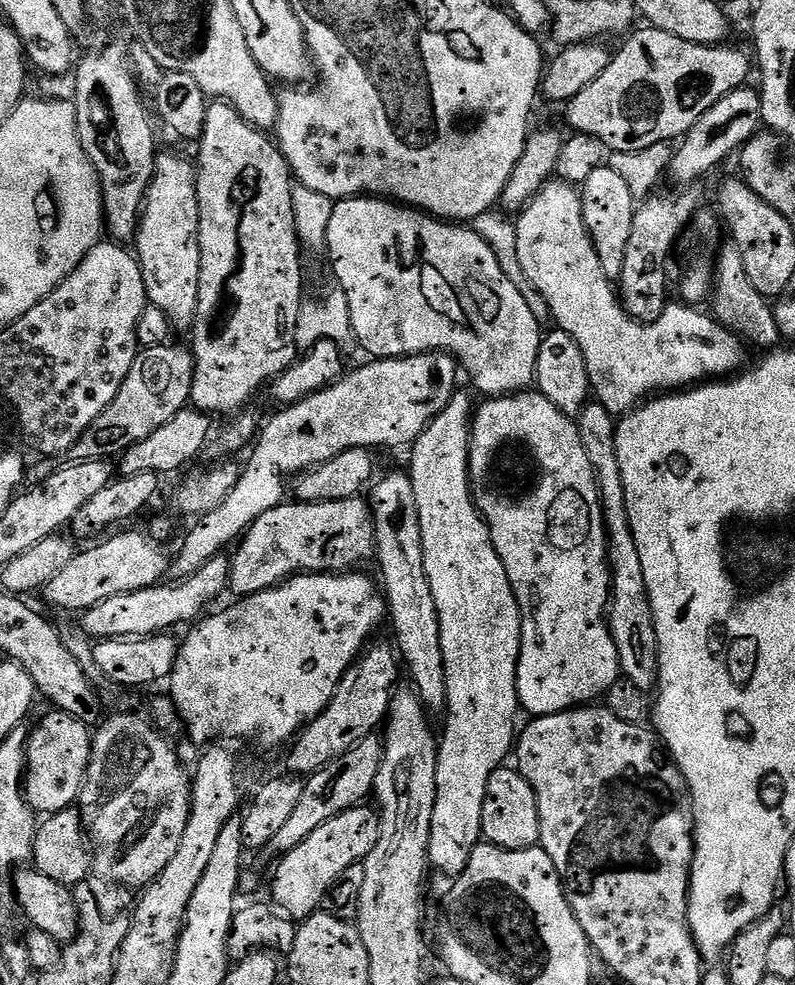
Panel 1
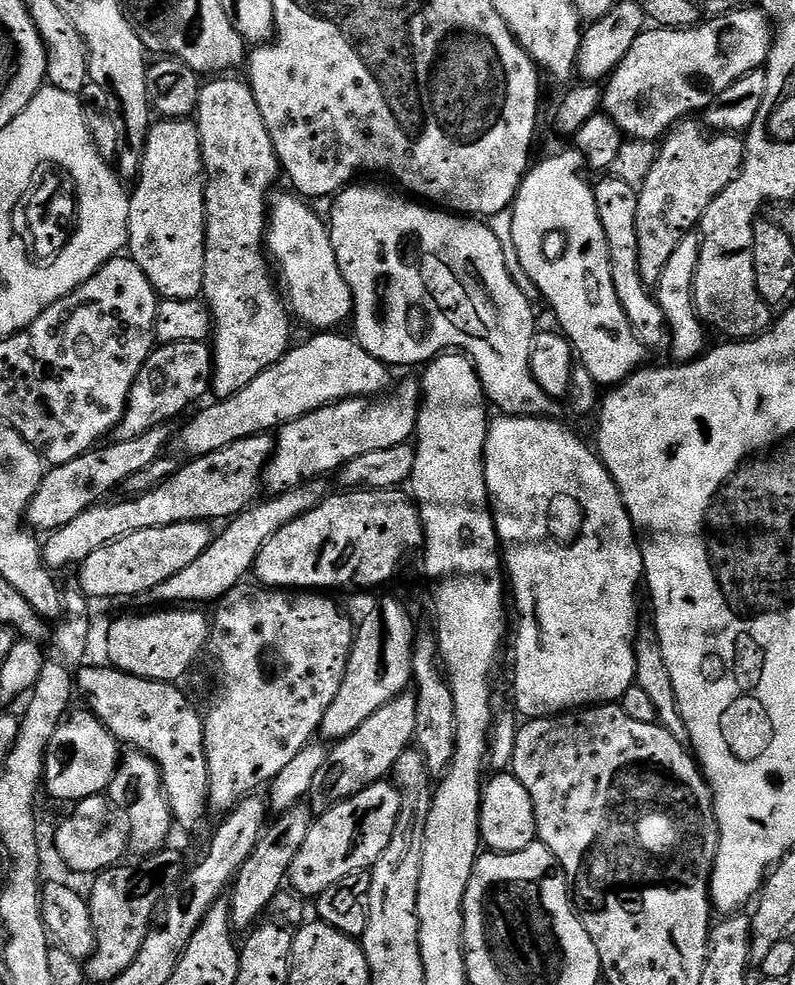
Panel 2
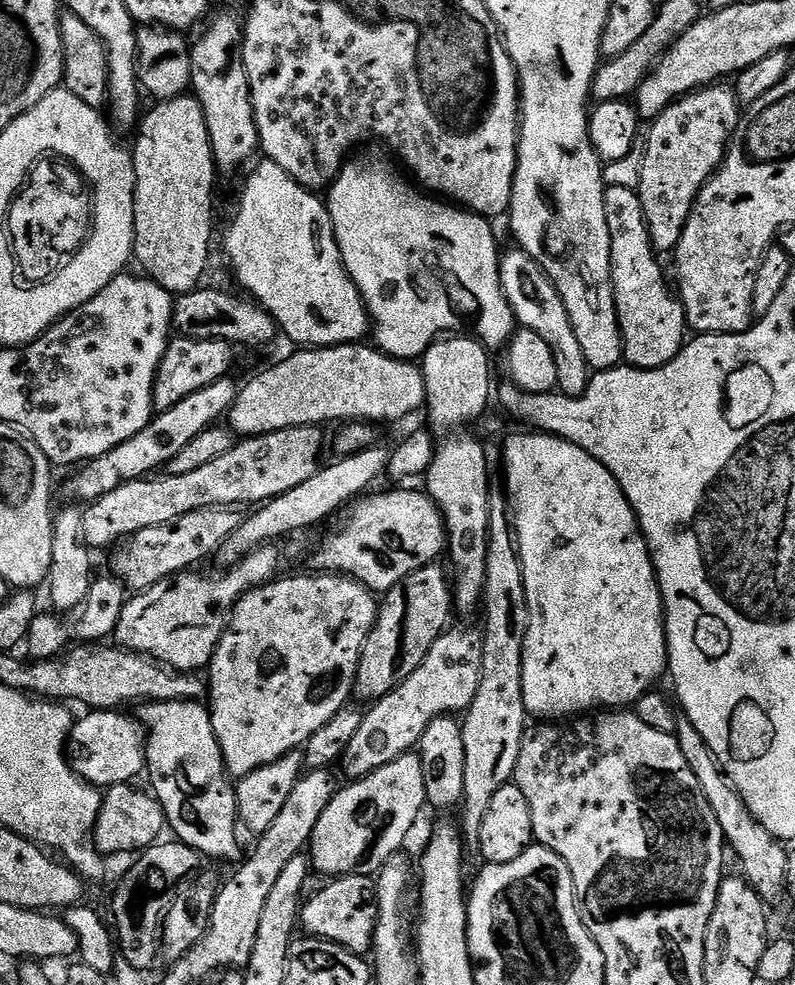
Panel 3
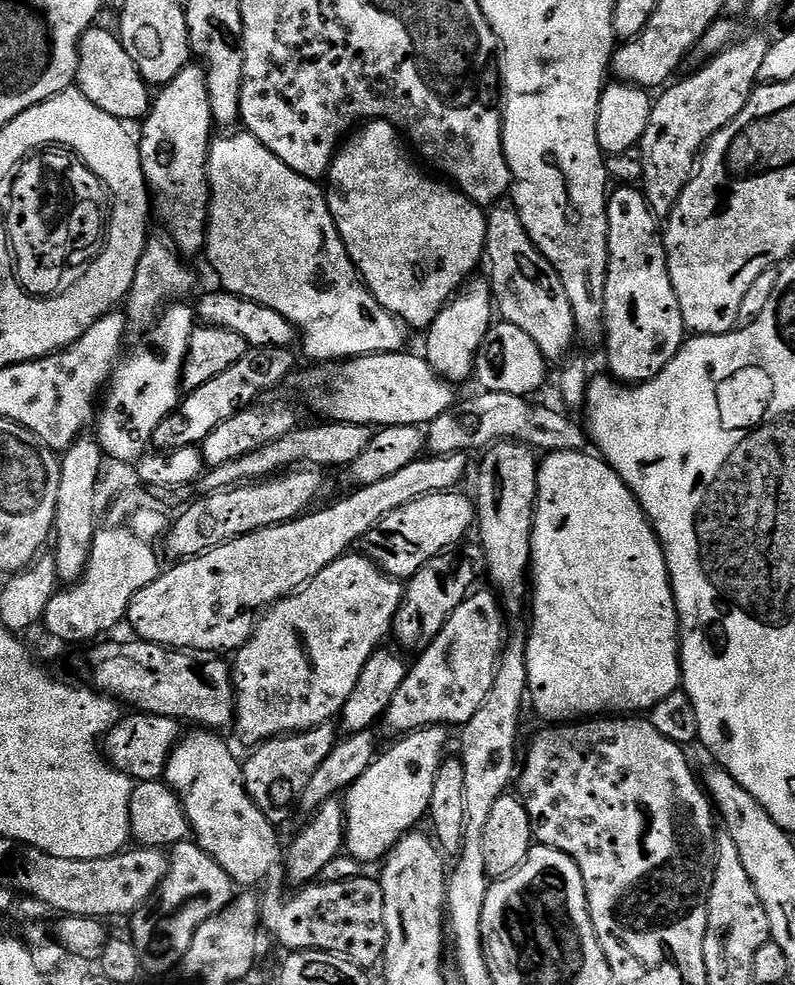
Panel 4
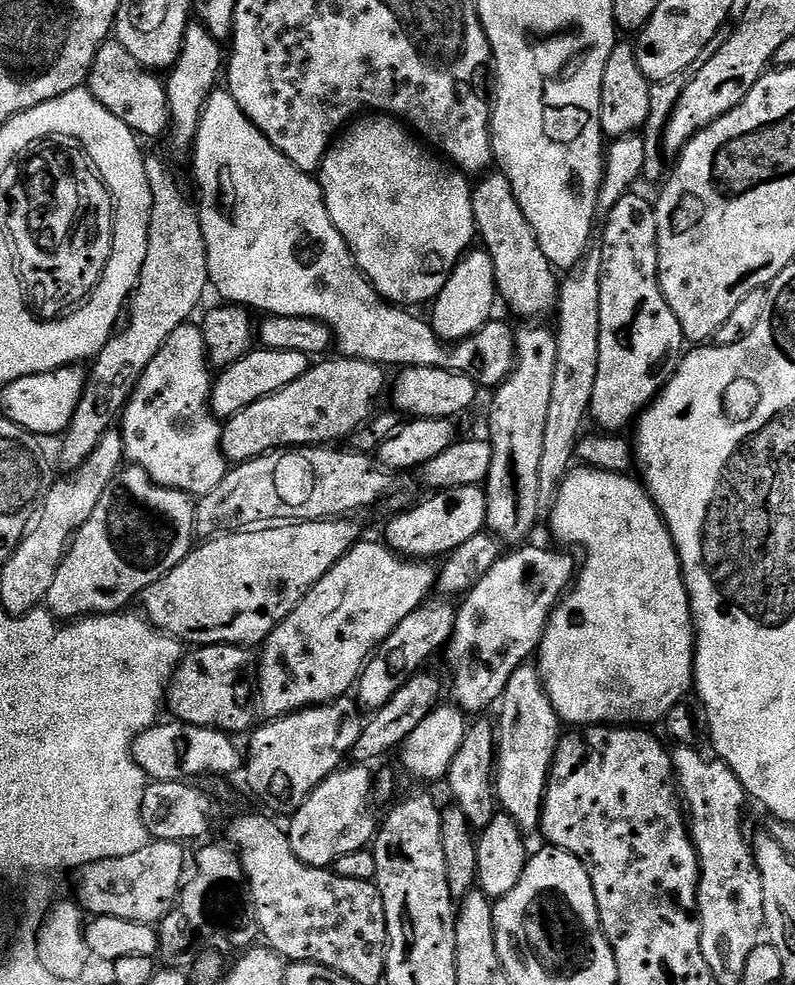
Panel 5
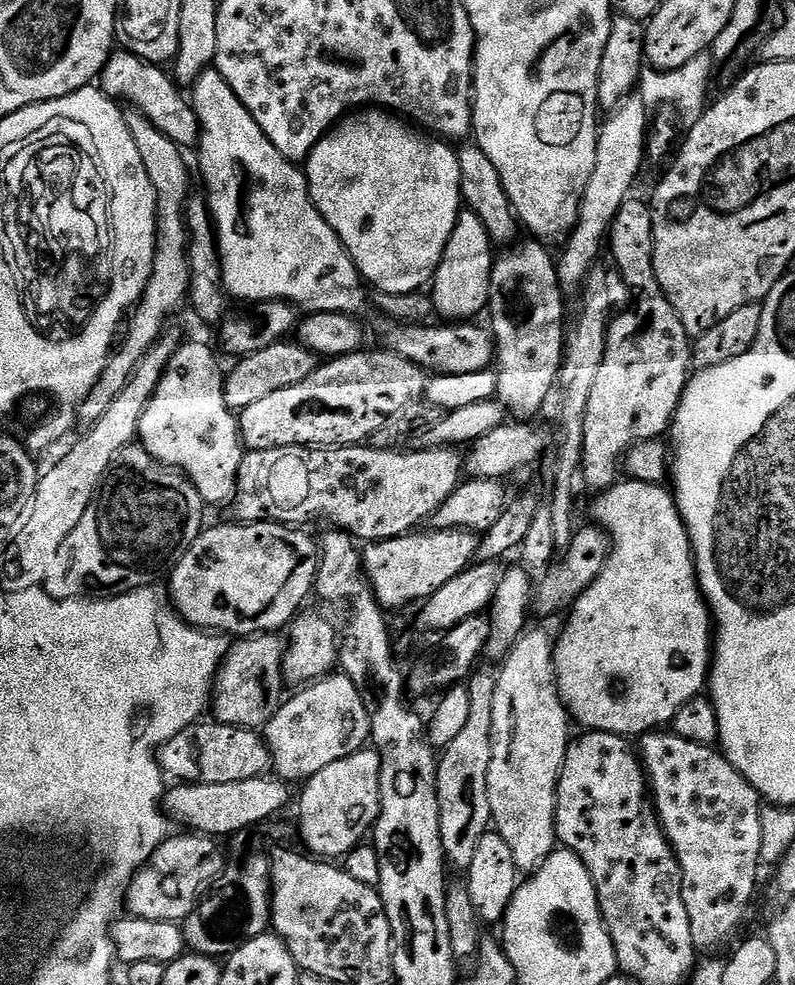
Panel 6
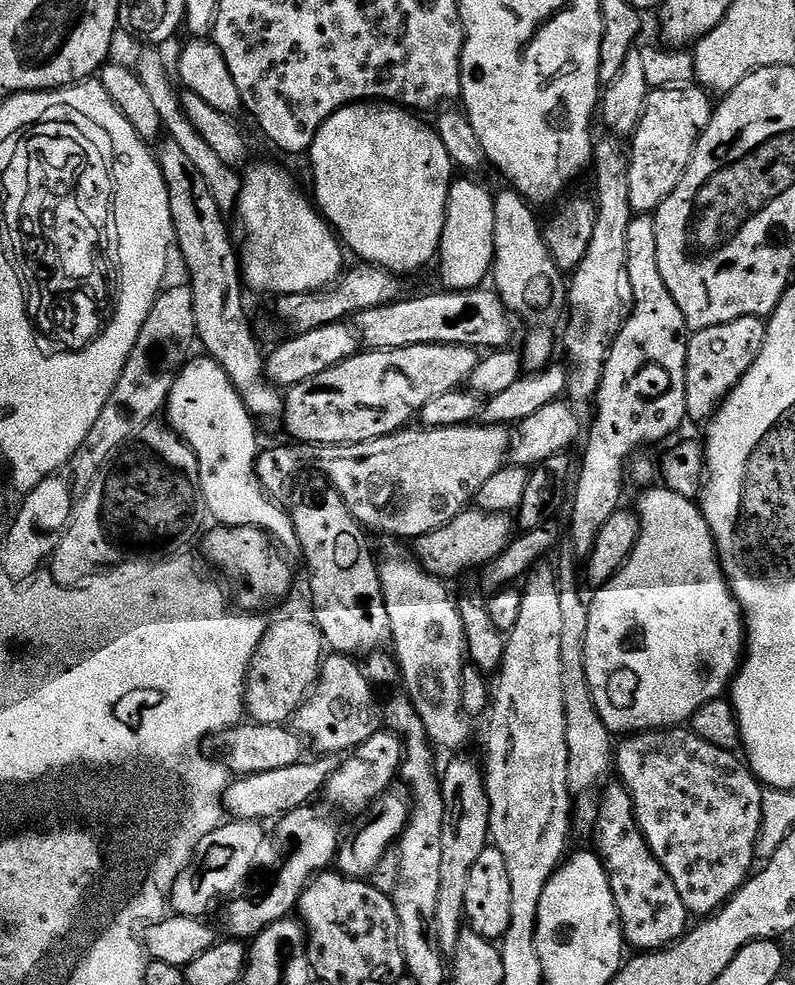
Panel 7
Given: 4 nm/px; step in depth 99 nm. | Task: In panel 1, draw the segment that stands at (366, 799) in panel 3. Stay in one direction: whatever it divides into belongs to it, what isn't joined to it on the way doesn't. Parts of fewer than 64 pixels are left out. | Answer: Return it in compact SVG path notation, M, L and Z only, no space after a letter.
M357 806L330 818L310 838L298 842L279 857L276 877L272 880L272 896L277 909L283 910L297 922L303 922L325 903L334 882L357 862L363 862L380 841L380 814L375 807Z

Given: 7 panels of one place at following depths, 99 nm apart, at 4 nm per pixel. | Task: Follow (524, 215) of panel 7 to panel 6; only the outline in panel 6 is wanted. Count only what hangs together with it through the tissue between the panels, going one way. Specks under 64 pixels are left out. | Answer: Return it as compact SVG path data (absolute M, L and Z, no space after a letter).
M528 238L525 244L517 243L515 246L509 247L505 256L497 255L492 265L492 277L490 278L490 294L488 295L487 315L492 315L492 324L490 323L490 331L496 342L496 351L498 353L498 363L495 365L496 374L496 396L501 404L509 413L512 412L516 418L532 418L536 411L543 406L548 400L548 395L553 395L554 389L557 387L560 378L560 367L564 361L564 341L566 339L566 320L564 324L564 301L566 295L560 288L559 274L557 272L557 261L547 252L545 245L535 238Z

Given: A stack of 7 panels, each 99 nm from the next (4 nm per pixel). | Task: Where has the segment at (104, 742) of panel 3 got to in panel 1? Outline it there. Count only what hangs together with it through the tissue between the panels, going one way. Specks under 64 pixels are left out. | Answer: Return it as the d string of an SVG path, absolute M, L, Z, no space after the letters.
M59 710L49 713L36 729L31 729L28 737L28 771L24 778L24 794L28 797L28 805L37 814L61 812L79 801L92 757L93 733L89 725Z

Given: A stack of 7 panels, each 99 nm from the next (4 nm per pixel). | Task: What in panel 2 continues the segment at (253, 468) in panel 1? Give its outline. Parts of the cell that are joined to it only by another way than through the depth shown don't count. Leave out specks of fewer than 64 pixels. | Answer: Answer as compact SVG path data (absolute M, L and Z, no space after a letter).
M404 380L399 384L400 381L395 385L394 391L383 398L356 396L352 400L340 400L337 404L327 404L294 422L285 424L275 433L272 461L264 471L263 487L267 491L269 488L269 493L272 494L288 492L309 480L327 477L327 472L339 473L341 466L362 454L374 454L374 450L390 450L390 446L409 443L416 434L422 388L417 381L415 384L412 380Z

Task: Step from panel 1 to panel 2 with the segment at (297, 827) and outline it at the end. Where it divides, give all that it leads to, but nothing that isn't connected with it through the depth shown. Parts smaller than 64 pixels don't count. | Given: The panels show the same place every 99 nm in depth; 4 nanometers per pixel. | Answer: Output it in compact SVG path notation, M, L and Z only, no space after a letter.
M411 691L386 702L368 721L362 722L354 734L339 741L329 751L322 770L314 778L310 793L310 807L313 813L328 812L341 800L349 800L354 794L366 790L371 784L379 784L384 776L395 769L398 758L413 747L416 739L416 697Z

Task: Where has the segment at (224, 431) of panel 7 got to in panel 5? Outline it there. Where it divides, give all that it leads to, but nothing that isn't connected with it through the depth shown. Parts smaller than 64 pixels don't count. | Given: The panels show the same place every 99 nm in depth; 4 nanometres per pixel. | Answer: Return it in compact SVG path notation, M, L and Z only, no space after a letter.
M199 323L183 324L178 326L178 330L174 330L174 334L170 334L170 338L166 338L154 362L146 366L122 413L122 435L127 463L146 470L146 474L150 474L154 482L167 488L176 488L193 498L210 494L215 484L222 482L225 472L230 467L224 455L220 453L221 421L210 414L213 379Z

